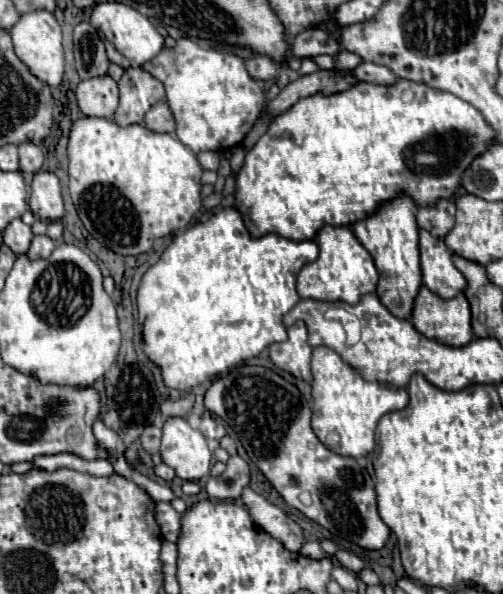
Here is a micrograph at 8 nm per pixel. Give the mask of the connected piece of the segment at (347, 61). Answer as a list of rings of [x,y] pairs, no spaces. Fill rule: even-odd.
[[[340,50],[334,56],[334,62],[336,62],[334,70],[352,70],[354,66],[358,66],[362,62],[362,58],[356,56],[356,54],[352,54],[352,52],[348,52],[348,50]]]

